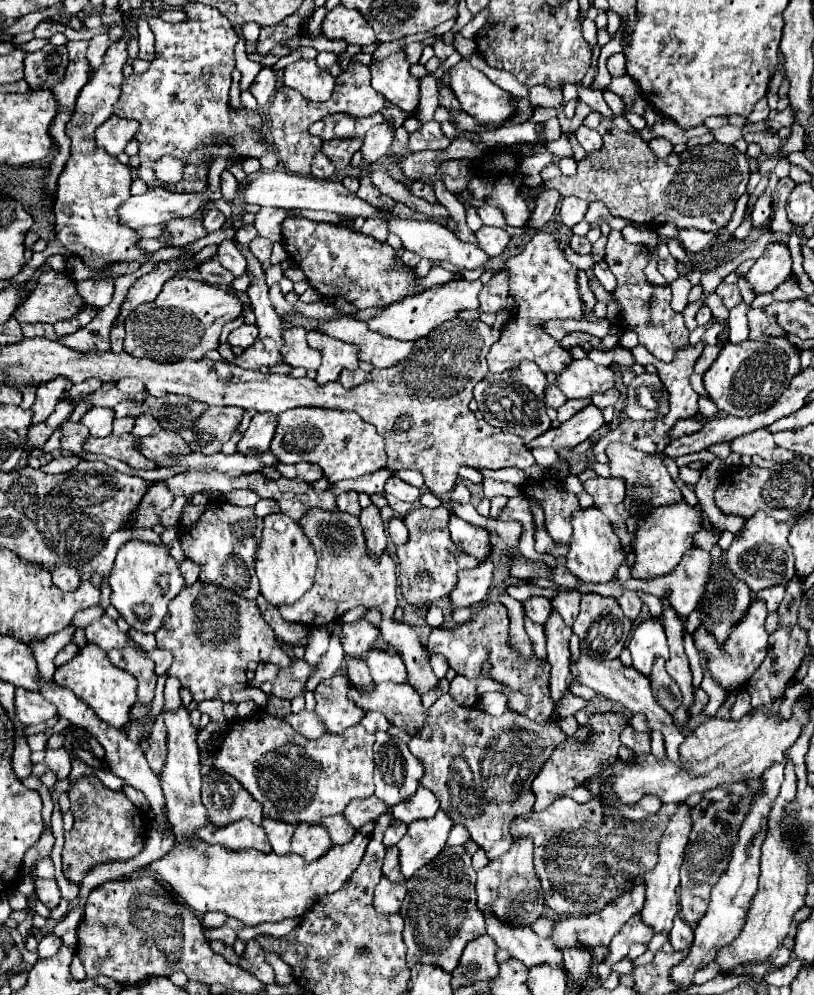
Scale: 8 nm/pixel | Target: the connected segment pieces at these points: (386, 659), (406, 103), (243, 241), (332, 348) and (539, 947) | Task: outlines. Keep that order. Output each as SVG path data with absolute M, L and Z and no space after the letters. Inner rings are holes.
M379 648L369 650L365 662L371 670L373 682L377 684L379 682L399 682L399 684L407 682L407 668L403 660L389 656L385 650L379 650Z
M405 52L393 54L385 60L375 60L371 66L371 84L393 106L411 114L419 104L419 80L411 76Z
M243 224L237 232L235 232L235 240L243 246L243 248L249 248L251 240L257 238L257 230L253 224Z
M309 330L307 340L311 348L317 348L323 352L323 362L317 370L317 382L327 384L339 378L343 368L357 370L359 366L359 348L355 344L341 342L337 338L329 338L321 330Z
M485 908L485 918L487 934L497 942L497 946L505 948L513 958L521 960L527 968L539 964L563 966L563 954L549 938L539 938L531 928L503 926L501 920L493 916L491 908Z

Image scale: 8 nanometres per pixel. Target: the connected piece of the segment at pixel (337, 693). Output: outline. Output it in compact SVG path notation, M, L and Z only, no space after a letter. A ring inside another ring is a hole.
M341 672L319 682L315 688L315 712L321 716L321 720L325 720L331 734L345 732L349 726L357 724L361 716L365 716L365 710L349 700L349 690L351 682Z

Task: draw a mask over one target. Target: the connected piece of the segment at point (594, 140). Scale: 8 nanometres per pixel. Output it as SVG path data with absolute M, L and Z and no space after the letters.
M583 124L577 128L575 136L577 136L579 144L581 144L587 152L591 152L591 150L599 150L599 148L601 148L601 144L603 144L603 140L601 140L599 132L597 132L597 130L591 130L591 128L583 126Z

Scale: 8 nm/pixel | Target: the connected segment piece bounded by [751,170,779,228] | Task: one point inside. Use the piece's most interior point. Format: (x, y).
(760, 216)

